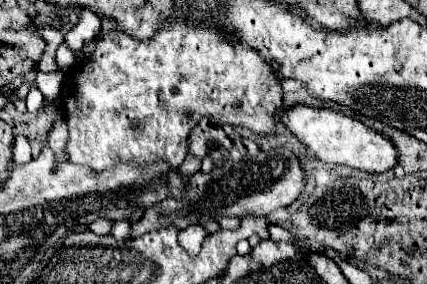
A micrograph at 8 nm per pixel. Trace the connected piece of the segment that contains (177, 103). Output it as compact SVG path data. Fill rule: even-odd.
M185 20L165 22L149 42L137 42L117 28L95 40L93 54L81 58L81 52L75 52L75 56L79 60L77 72L69 76L61 92L63 114L69 126L67 154L73 164L89 166L93 172L121 162L149 166L157 158L173 168L181 166L187 156L187 134L203 116L211 116L219 124L245 126L259 134L271 134L275 128L273 114L281 108L277 72L257 52L243 48L231 38L221 38L215 26Z

